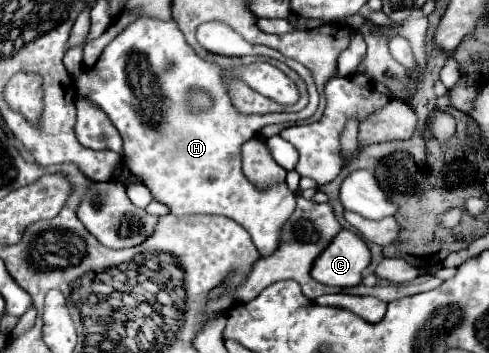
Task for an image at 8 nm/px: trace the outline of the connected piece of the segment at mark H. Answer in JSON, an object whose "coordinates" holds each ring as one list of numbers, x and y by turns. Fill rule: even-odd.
{"coordinates":[[139,16,119,36,115,36,115,40,105,46,97,64,89,72,83,72,75,84,79,96,85,96,91,102,99,104,99,108,113,120,123,138,123,160,127,168,143,180,155,200,167,204,171,208,171,214,175,216,221,214,237,220,237,224,241,224,251,234,251,240,257,246,259,254,269,256,279,244,279,228,283,226,283,220,287,220,287,216,291,216,291,212,295,210,297,196,287,188,287,184,275,184,261,190,243,174,241,144,259,134,259,130,265,126,265,118,257,114,241,114,235,108,227,86,227,80,235,78,279,104,295,104,299,98,295,82,289,80,279,68,267,62,253,62,227,70,215,62,203,60,187,44,175,20,157,20,149,16],[145,86,151,88,151,96,147,100],[189,88,205,88,211,92,215,104,207,114,185,114,185,96]]}

